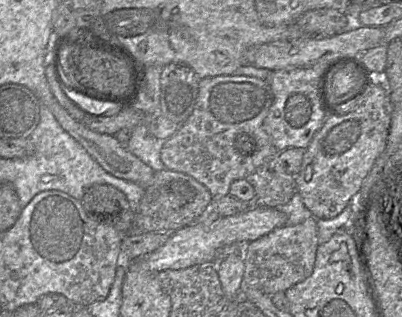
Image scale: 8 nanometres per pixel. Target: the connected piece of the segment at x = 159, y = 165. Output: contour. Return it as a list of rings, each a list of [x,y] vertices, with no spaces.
[[[144,122],[133,128],[132,137],[126,145],[126,149],[154,171],[161,171],[166,169],[161,160],[161,150],[165,141],[152,136],[147,122]]]

